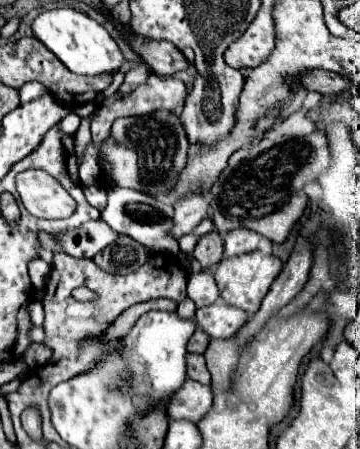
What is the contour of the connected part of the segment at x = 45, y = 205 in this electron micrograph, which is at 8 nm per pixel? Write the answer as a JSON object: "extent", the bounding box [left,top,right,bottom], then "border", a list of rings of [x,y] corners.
{"extent":[17,170,75,218],"border":[[[43,170],[17,174],[17,192],[23,206],[37,218],[67,218],[75,210],[75,200]]]}

